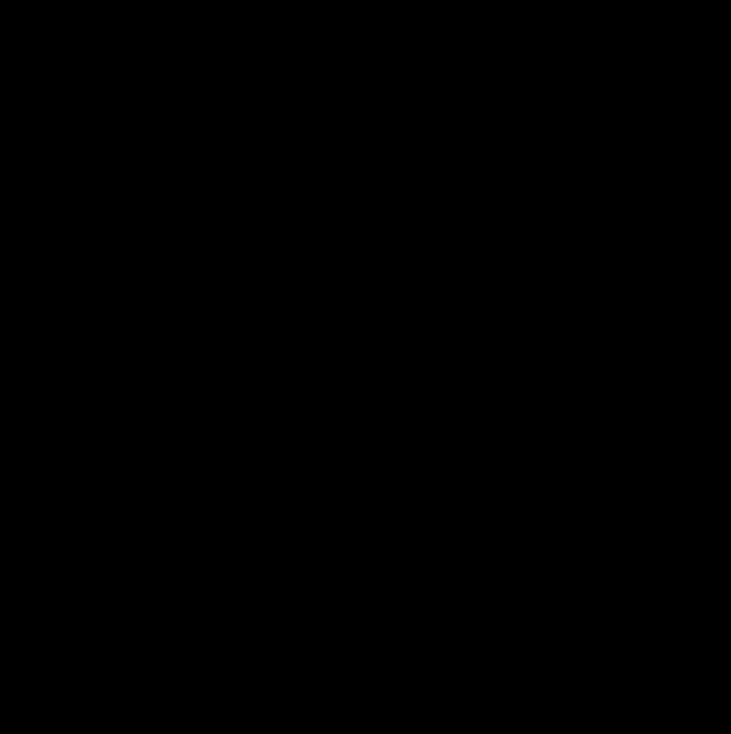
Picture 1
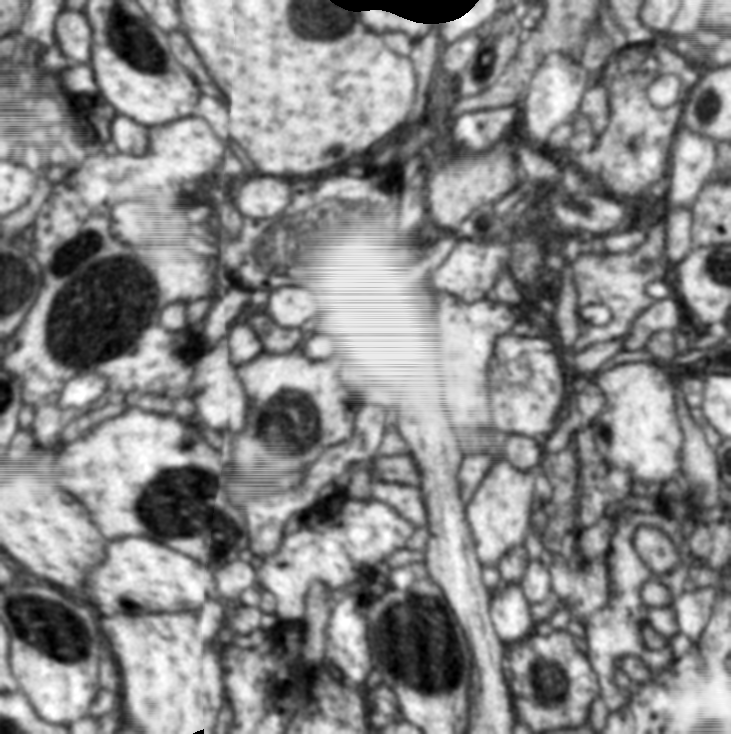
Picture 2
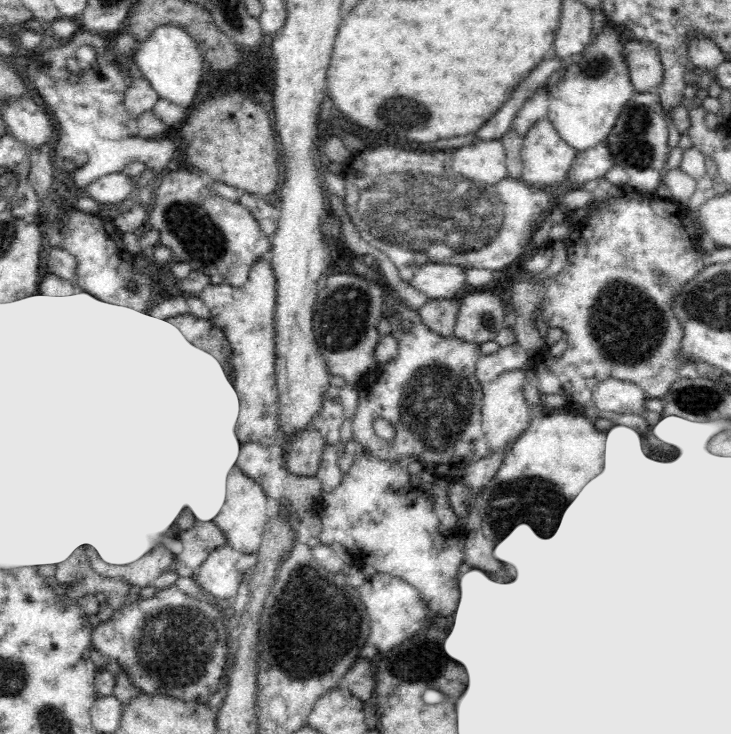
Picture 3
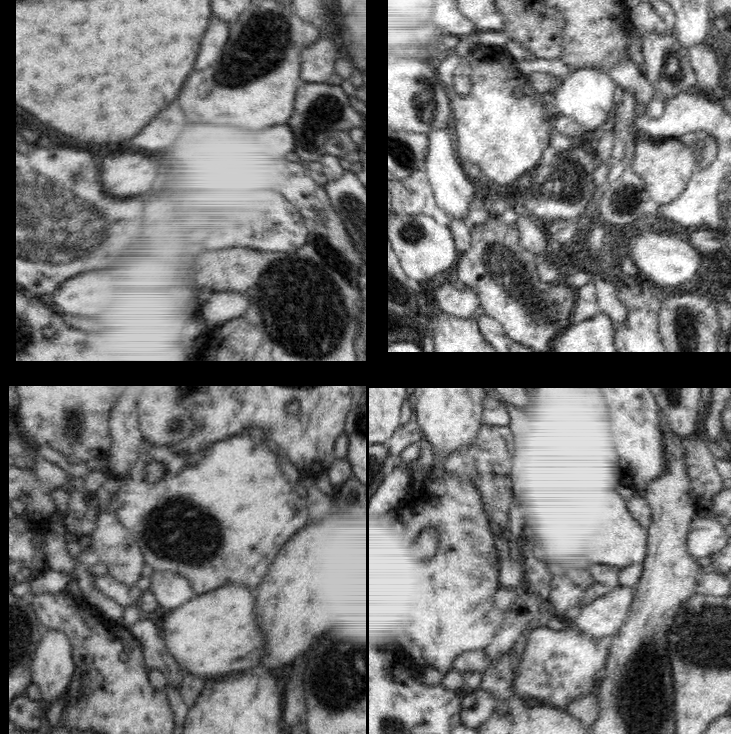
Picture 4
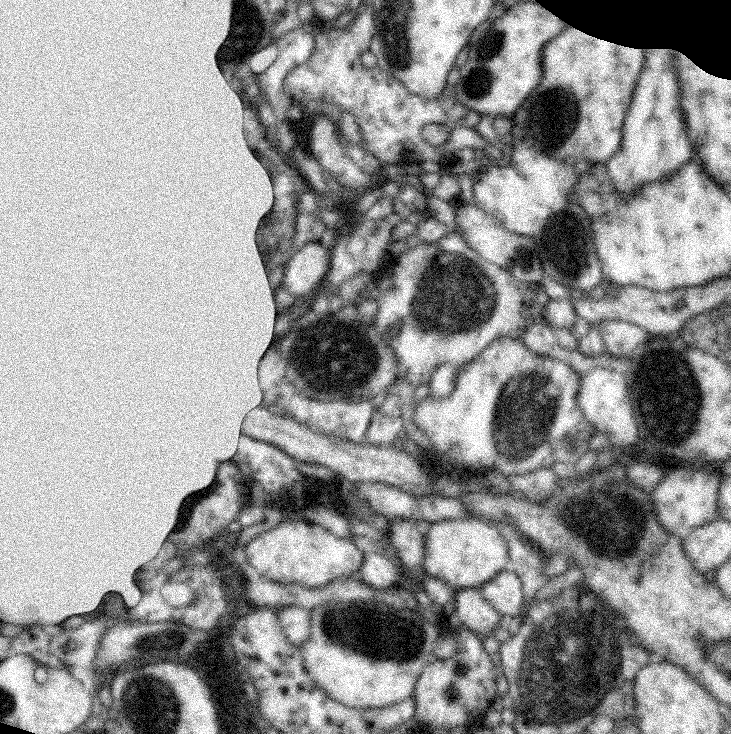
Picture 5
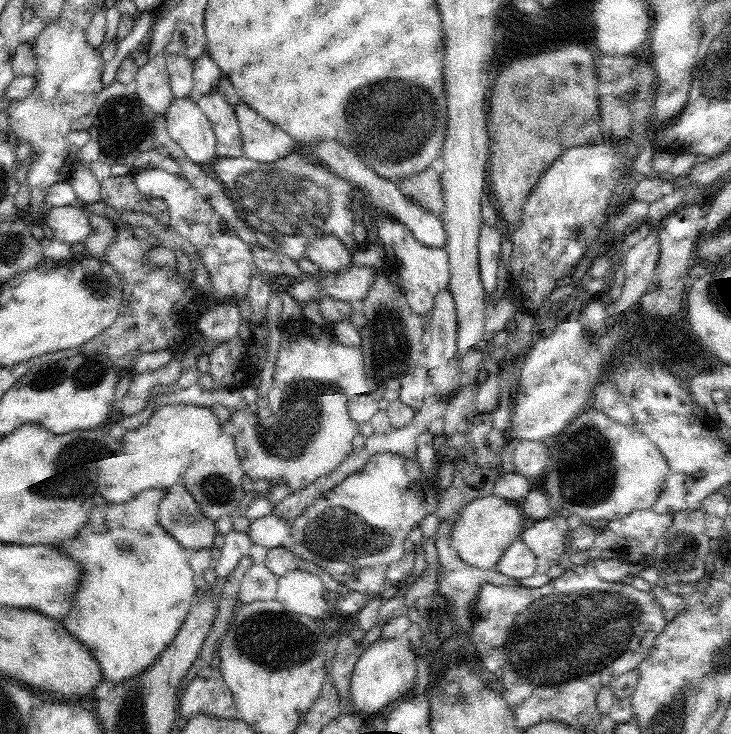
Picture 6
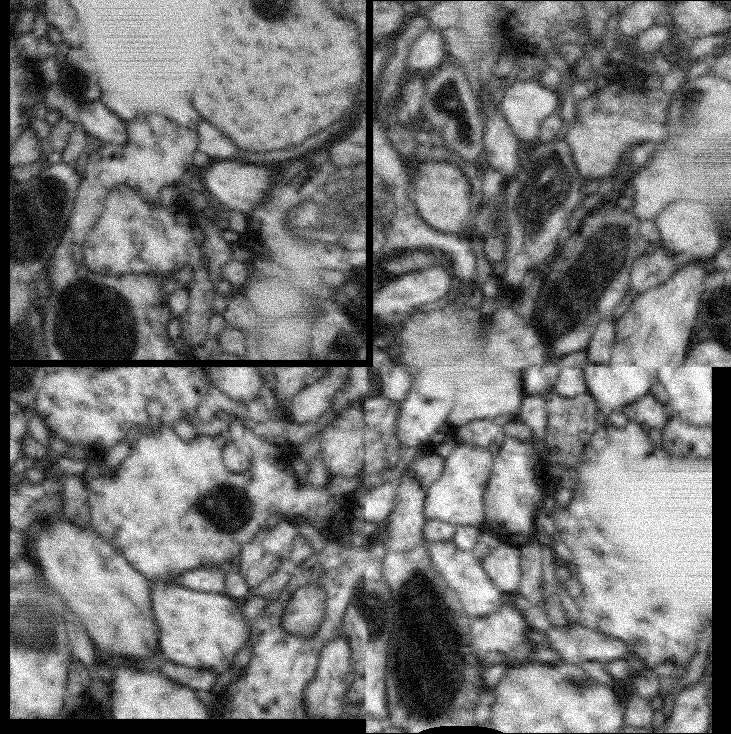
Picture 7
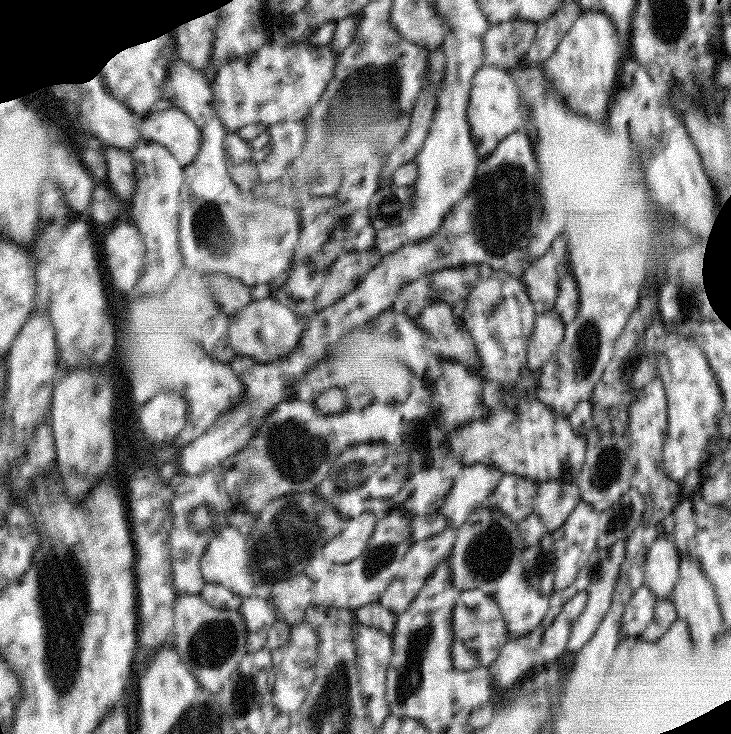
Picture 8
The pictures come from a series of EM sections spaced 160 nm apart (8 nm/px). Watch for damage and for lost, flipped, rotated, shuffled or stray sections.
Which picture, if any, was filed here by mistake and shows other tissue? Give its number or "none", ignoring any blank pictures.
8

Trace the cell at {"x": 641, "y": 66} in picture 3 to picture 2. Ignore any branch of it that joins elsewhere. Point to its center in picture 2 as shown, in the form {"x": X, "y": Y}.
{"x": 73, "y": 31}

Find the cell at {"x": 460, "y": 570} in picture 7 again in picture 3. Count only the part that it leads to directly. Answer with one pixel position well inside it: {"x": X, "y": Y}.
{"x": 218, "y": 575}

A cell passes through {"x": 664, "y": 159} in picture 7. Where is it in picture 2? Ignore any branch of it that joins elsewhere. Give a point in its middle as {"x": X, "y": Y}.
{"x": 693, "y": 158}

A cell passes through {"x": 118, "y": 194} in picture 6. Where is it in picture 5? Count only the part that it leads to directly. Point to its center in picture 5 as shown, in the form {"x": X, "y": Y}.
{"x": 389, "y": 113}

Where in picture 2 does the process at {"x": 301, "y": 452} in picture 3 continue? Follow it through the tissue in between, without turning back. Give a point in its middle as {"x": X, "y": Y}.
{"x": 401, "y": 468}

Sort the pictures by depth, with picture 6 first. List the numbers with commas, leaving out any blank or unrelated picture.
6, 5, 3, 2, 4, 7

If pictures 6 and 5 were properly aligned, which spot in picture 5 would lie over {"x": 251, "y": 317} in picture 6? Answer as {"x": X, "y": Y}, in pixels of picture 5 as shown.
{"x": 392, "y": 207}

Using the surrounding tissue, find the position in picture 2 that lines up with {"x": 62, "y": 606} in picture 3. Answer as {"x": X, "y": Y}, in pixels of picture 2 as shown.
{"x": 664, "y": 658}

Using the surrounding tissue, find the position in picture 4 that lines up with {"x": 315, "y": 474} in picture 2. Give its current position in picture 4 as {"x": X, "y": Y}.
{"x": 55, "y": 478}

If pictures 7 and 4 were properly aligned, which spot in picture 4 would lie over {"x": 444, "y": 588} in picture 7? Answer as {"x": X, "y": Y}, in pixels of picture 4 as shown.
{"x": 634, "y": 617}

